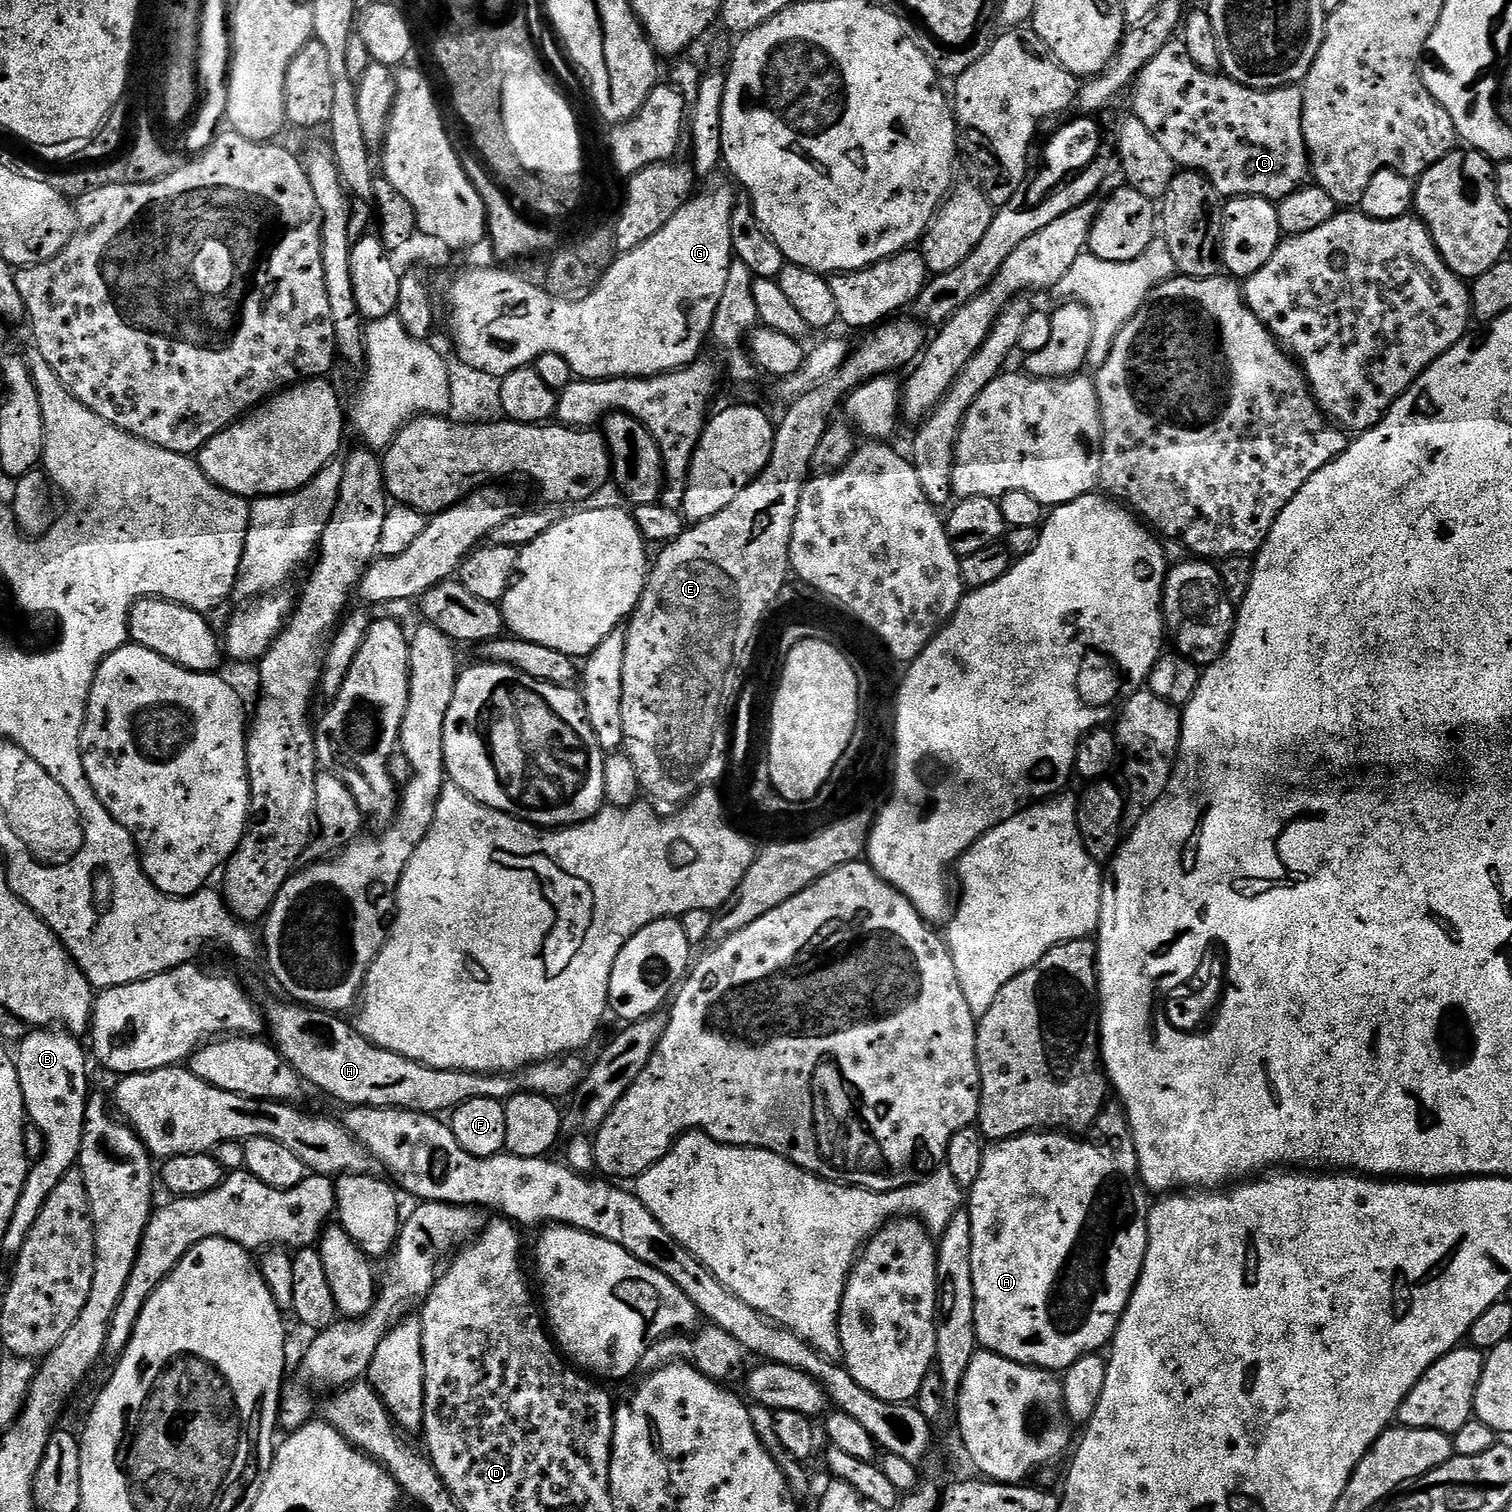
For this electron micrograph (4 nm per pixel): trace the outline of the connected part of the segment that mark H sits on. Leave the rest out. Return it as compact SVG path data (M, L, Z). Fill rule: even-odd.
M283 999L272 1000L263 1005L262 1015L266 1021L266 1032L270 1037L280 1057L300 1075L305 1085L313 1084L320 1092L333 1096L343 1106L353 1108L402 1108L409 1112L427 1112L429 1114L451 1113L458 1106L470 1102L474 1098L490 1098L507 1102L511 1096L519 1092L529 1092L549 1098L571 1097L576 1087L584 1081L586 1064L583 1064L576 1054L552 1056L538 1064L529 1064L519 1072L508 1074L487 1074L485 1072L459 1072L458 1070L438 1070L425 1064L414 1062L402 1054L394 1054L385 1048L370 1043L362 1033L356 1031L351 1023L339 1020L339 1015L329 1014L324 1010L309 1008L295 1002L285 1002Z

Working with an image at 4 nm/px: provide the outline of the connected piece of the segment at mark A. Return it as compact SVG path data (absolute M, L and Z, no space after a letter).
M1041 1130L993 1143L984 1153L982 1174L978 1182L974 1182L966 1196L966 1211L972 1220L972 1277L976 1299L974 1322L977 1345L985 1352L996 1352L1002 1358L1029 1364L1031 1368L1046 1368L1053 1374L1063 1373L1074 1362L1078 1362L1078 1358L1099 1353L1111 1345L1116 1327L1128 1308L1132 1292L1144 1269L1148 1249L1150 1196L1140 1179L1138 1154L1131 1135L1116 1136L1105 1144L1087 1144L1080 1139L1084 1138L1073 1138L1056 1130Z

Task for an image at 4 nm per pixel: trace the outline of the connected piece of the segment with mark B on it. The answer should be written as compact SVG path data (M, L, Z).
M32 1030L28 1037L20 1044L20 1049L15 1049L14 1059L16 1062L16 1069L18 1070L18 1082L22 1086L22 1098L24 1099L24 1110L27 1119L30 1121L31 1127L42 1130L42 1138L44 1139L44 1153L42 1158L35 1161L29 1167L28 1177L22 1186L22 1194L18 1198L18 1206L14 1206L14 1214L10 1218L10 1226L6 1230L6 1234L2 1238L4 1244L4 1252L8 1258L15 1258L22 1250L22 1246L26 1242L26 1238L30 1234L30 1226L34 1226L34 1222L38 1222L38 1214L42 1214L42 1206L46 1206L46 1198L50 1198L50 1193L58 1186L58 1182L62 1182L62 1178L66 1178L66 1174L73 1171L77 1167L80 1151L82 1150L82 1134L84 1133L84 1123L86 1122L86 1110L88 1109L88 1101L90 1099L90 1091L88 1092L88 1060L86 1055L86 1048L80 1045L81 1041L77 1037L63 1031L63 1030Z

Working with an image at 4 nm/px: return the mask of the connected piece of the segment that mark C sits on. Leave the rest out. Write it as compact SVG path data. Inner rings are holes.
M1174 38L1140 71L1134 81L1135 88L1131 109L1134 115L1158 138L1177 169L1205 176L1217 196L1257 196L1279 202L1305 187L1310 165L1302 130L1304 93L1299 87L1247 88L1229 76L1199 68L1189 58L1183 39Z

